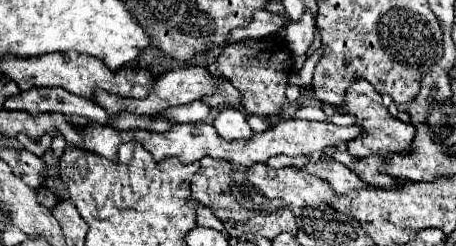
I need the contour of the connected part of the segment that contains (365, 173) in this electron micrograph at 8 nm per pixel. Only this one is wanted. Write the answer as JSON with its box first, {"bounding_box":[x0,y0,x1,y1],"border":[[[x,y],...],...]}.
{"bounding_box":[348,156,406,188],"border":[[[366,156],[364,160],[356,160],[348,168],[352,168],[352,172],[356,172],[356,176],[362,176],[364,182],[368,182],[372,186],[380,186],[380,188],[390,188],[394,184],[406,182],[406,180],[398,180],[398,178],[392,178],[388,174],[378,172],[380,164],[382,164],[380,160],[382,160],[382,156]]]}

